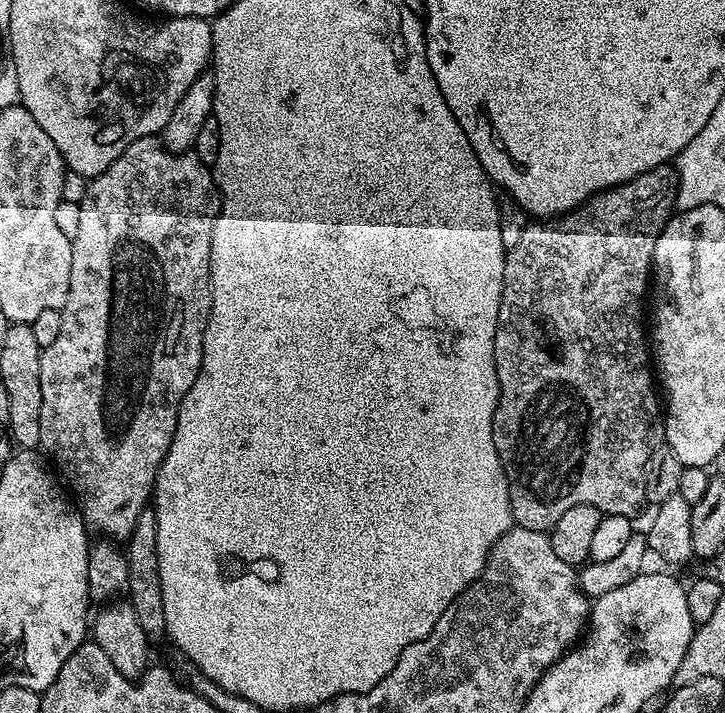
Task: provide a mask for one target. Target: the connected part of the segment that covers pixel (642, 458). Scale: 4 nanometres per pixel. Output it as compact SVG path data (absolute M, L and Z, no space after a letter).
M665 166L655 168L646 174L642 174L638 178L634 178L629 184L619 184L613 188L608 188L604 192L600 192L597 196L591 196L585 204L575 208L572 212L565 212L559 218L548 218L543 222L532 222L526 230L522 230L522 239L517 244L511 245L507 249L504 257L504 285L502 286L502 302L498 310L498 326L494 334L494 366L498 374L498 386L500 387L500 401L496 407L494 414L494 422L492 423L492 433L494 434L494 450L498 450L498 458L504 467L504 473L508 479L508 493L510 494L510 506L512 507L512 519L521 528L529 528L530 530L538 530L539 532L548 532L558 522L558 518L562 518L562 514L566 514L566 510L571 510L574 506L582 506L589 504L597 508L601 514L606 516L626 516L635 517L635 512L640 507L645 507L646 501L644 491L646 490L646 462L650 462L650 454L654 454L657 448L661 447L664 440L664 418L662 415L662 400L658 395L658 384L654 379L654 368L650 363L650 344L646 339L646 300L644 304L644 295L650 292L650 277L653 275L652 259L654 258L654 246L658 242L658 238L662 234L662 230L668 225L668 221L674 215L676 208L676 179L675 171L671 167Z

